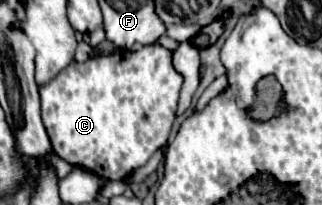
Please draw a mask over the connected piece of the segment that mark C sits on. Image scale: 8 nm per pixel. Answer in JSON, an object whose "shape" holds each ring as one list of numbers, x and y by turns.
{"shape":[[146,45,140,51,114,51,110,55,92,55,86,63,72,61,48,85,40,87,42,121,54,145,54,151,70,165,84,167,98,177,126,179,134,169,146,165,160,145,166,145,176,117,182,75,172,65,172,51,162,45]]}

